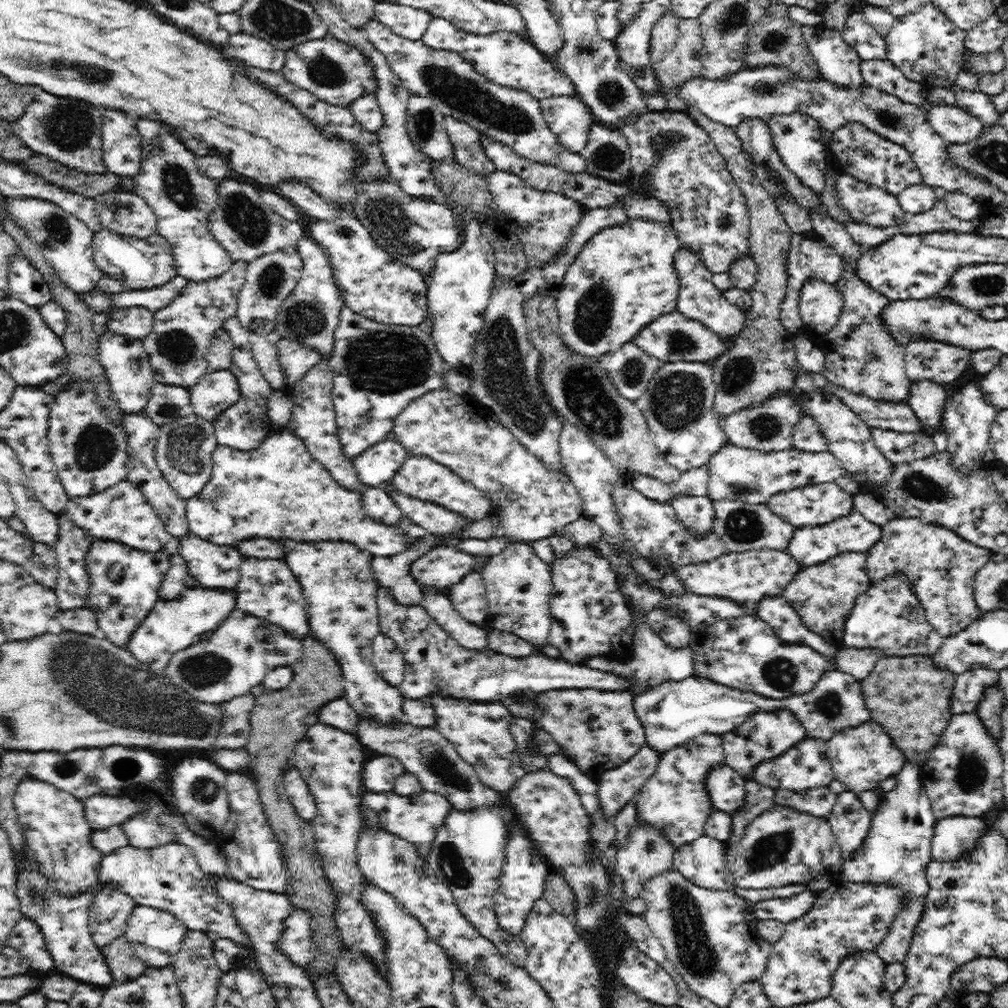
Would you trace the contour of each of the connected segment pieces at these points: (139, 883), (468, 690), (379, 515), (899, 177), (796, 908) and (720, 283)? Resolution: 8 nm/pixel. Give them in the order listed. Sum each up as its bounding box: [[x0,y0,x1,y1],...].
[[100,841,250,946],[377,587,632,703],[362,486,404,528],[826,121,923,196],[755,891,817,923],[711,256,758,292]]

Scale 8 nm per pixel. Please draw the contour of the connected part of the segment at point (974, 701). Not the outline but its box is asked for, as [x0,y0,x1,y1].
[952,668,999,716]

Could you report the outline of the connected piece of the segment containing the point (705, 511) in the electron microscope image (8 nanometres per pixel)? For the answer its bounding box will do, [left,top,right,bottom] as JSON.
[670,495,714,540]

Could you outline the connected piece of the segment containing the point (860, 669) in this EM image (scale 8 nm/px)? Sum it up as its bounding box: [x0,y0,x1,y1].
[832,648,885,681]

